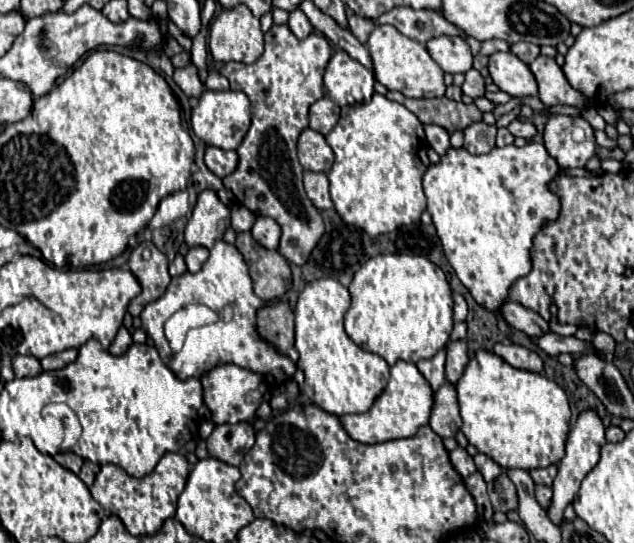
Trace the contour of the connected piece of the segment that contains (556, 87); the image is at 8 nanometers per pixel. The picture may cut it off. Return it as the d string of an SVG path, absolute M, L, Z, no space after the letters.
M539 55L529 67L537 79L537 85L539 85L537 97L545 105L549 105L549 107L551 105L583 107L587 103L587 99L567 83L567 79L565 79L561 67L555 63L555 59Z

